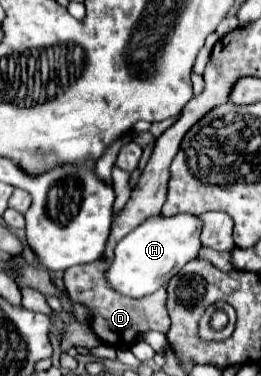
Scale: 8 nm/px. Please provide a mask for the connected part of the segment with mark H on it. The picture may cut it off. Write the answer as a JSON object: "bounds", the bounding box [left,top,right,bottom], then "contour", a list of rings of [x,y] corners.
{"bounds":[106,214,202,298],"contour":[[[194,214],[148,218],[118,242],[114,262],[106,272],[108,282],[112,284],[112,288],[130,298],[140,298],[156,292],[156,288],[166,284],[174,274],[184,268],[184,264],[198,256],[202,248],[202,226],[202,220]]]}

